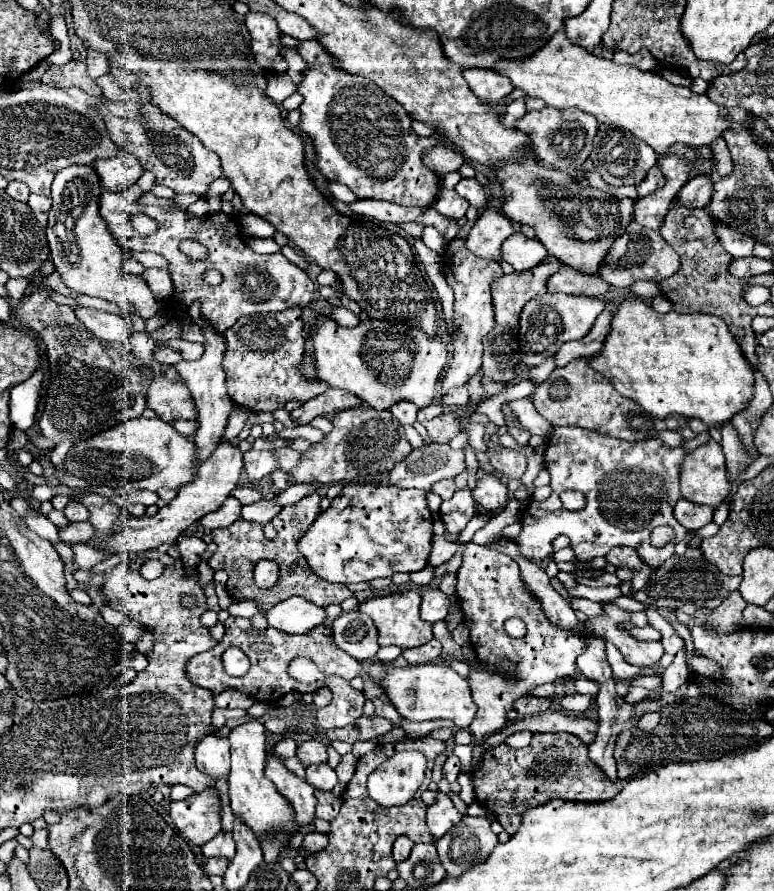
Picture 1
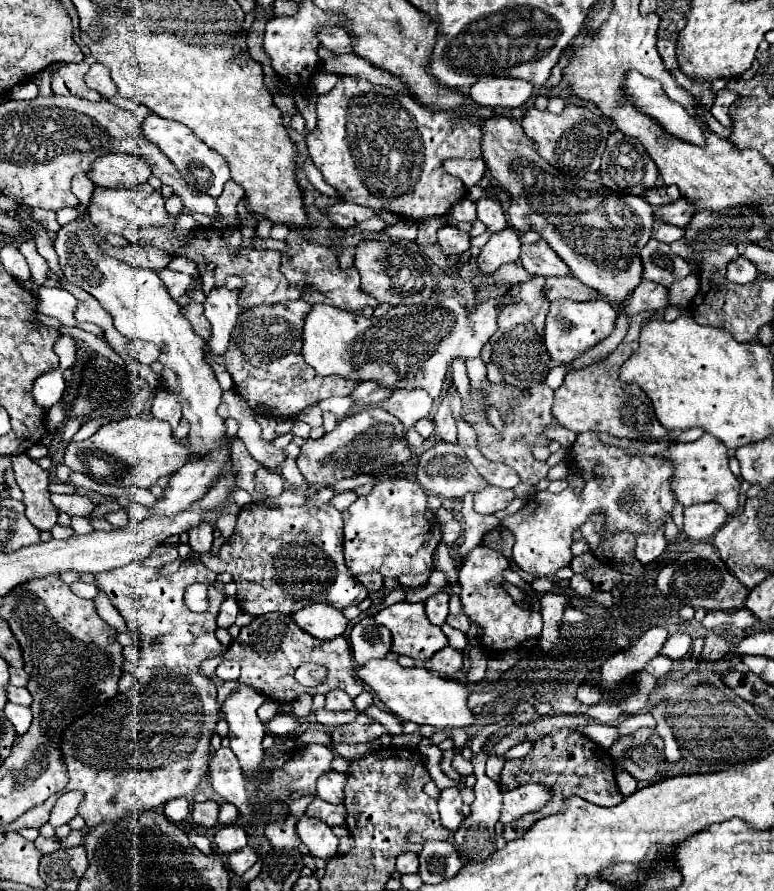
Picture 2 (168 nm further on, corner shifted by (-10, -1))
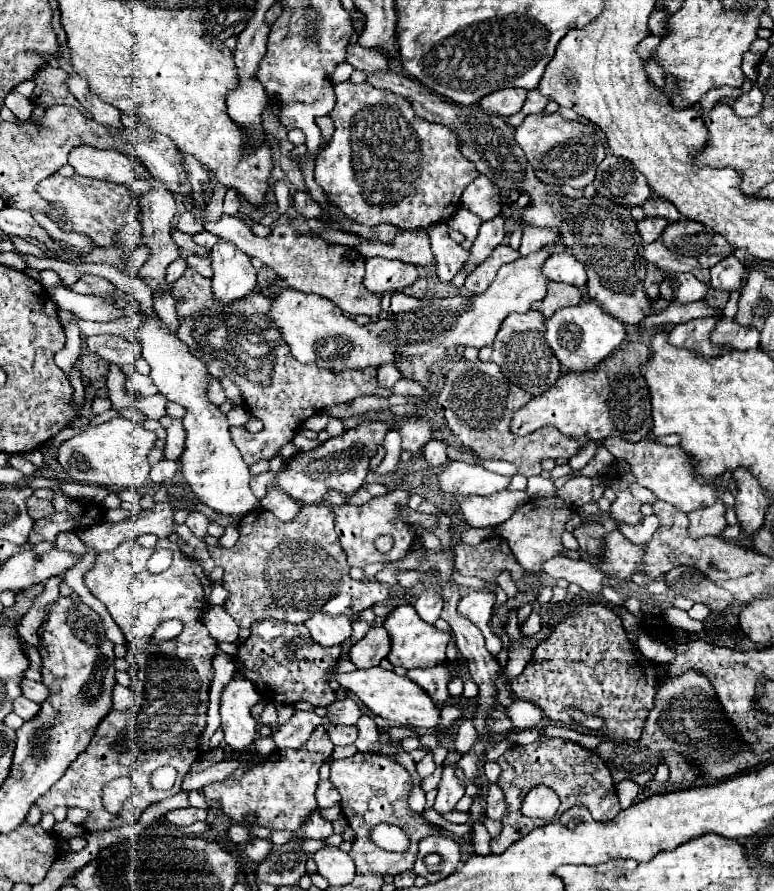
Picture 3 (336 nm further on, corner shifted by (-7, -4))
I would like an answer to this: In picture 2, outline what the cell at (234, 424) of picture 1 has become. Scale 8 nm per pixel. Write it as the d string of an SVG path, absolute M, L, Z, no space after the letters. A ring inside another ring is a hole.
M233 438L233 444L231 444L231 466L237 476L237 486L247 490L257 502L265 500L263 494L257 494L253 490L253 474L257 472L257 468L261 468L261 464L245 452L245 444L239 442L239 438Z

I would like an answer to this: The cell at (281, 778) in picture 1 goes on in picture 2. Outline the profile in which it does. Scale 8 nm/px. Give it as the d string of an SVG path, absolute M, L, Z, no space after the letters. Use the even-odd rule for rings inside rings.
M303 814L297 820L297 834L299 834L301 842L305 844L305 848L309 850L309 854L313 854L317 858L327 860L327 858L339 854L339 850L337 850L339 838L319 818L313 818L313 816Z

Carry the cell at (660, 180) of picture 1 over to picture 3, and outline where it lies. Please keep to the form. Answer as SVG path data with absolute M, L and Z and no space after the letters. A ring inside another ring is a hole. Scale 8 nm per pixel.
M650 197L644 205L642 205L646 217L662 217L668 221L678 221L680 213L678 209L674 209L674 205L668 205L668 201L662 201L660 197Z

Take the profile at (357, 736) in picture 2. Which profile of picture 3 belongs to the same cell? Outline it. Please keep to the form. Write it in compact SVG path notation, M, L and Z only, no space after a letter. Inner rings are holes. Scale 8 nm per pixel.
M330 723L328 725L328 735L334 745L352 745L358 737L358 727L354 725L338 725Z

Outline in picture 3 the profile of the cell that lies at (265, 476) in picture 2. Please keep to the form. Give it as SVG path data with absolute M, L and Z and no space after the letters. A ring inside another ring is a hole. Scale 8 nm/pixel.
M278 487L270 489L268 495L260 501L260 505L264 509L272 511L280 521L292 521L300 513L300 503L286 497L286 493L282 493L282 489L278 489Z

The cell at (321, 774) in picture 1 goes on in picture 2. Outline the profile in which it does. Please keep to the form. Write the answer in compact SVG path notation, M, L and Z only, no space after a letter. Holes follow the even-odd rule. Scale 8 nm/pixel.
M329 770L323 776L319 776L319 780L317 780L319 798L325 802L331 802L331 804L341 804L343 796L345 796L345 792L343 792L345 778L347 778L345 772L335 772L335 770Z

